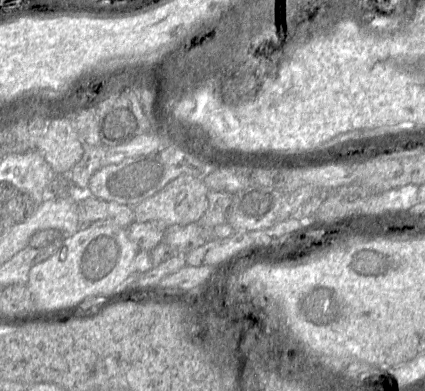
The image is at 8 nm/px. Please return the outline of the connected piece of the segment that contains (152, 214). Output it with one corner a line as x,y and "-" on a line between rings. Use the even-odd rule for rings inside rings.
181,175
170,181
163,189
146,198
133,208
135,222
151,222
163,226
187,225
197,222
208,208
208,187
202,178

